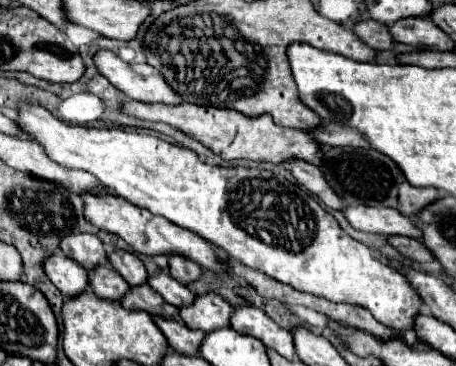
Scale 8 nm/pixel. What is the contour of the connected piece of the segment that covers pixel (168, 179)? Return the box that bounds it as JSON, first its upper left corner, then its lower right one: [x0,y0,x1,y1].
[17,104,423,334]

